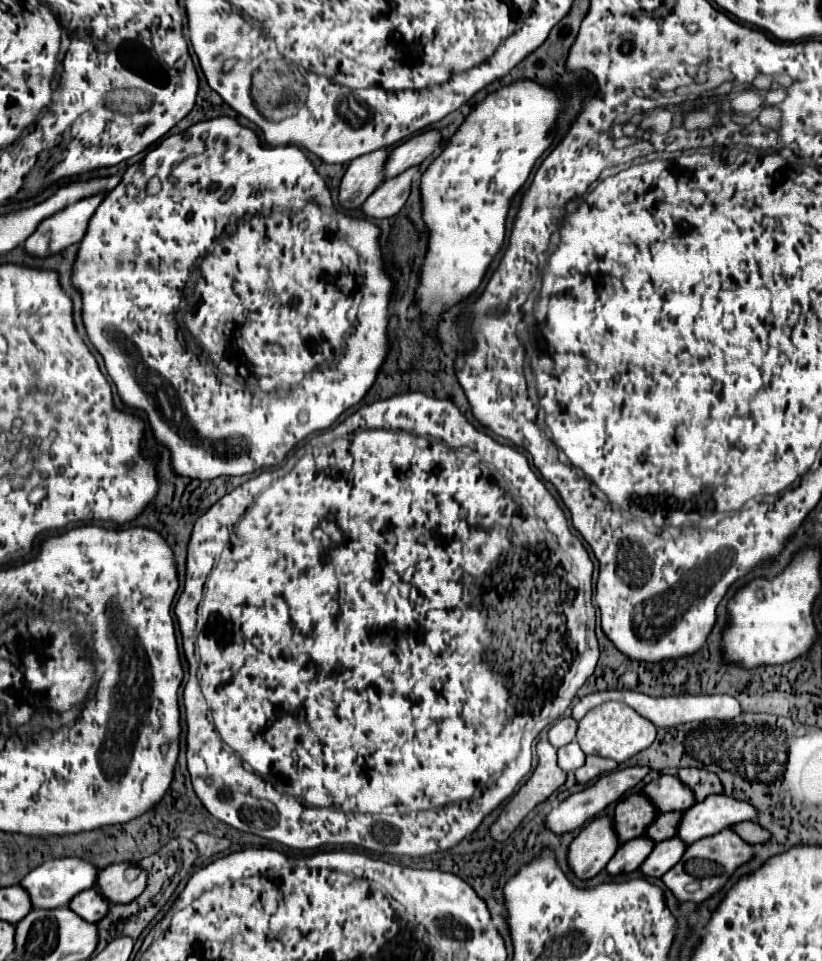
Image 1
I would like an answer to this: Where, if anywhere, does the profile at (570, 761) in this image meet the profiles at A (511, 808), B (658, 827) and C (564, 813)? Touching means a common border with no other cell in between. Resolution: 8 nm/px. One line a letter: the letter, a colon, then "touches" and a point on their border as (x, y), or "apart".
A: touches (558, 763)
B: apart
C: apart

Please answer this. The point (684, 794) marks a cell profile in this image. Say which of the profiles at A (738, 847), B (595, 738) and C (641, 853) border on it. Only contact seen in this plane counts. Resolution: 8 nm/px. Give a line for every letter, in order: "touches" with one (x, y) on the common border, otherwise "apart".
A: apart
B: apart
C: apart

